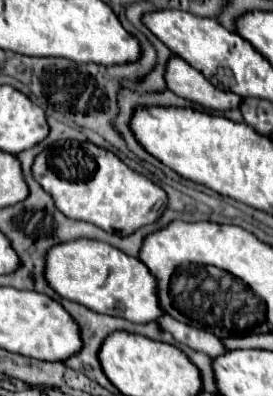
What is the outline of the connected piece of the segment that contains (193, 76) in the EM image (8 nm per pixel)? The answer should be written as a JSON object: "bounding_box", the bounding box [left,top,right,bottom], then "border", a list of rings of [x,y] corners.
{"bounding_box":[164,57,240,109],"border":[[[172,57],[166,63],[166,73],[164,73],[166,87],[176,93],[182,99],[200,103],[206,109],[234,109],[240,105],[240,97],[230,93],[230,91],[220,91],[216,89],[200,71],[194,71],[186,61]]]}

